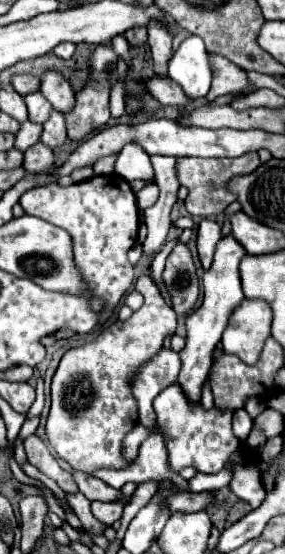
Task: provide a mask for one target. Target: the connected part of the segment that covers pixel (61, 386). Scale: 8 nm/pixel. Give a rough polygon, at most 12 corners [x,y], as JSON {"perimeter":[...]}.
{"perimeter":[[147,273],[131,319],[69,349],[47,439],[73,469],[125,469],[129,375],[175,333]]}

